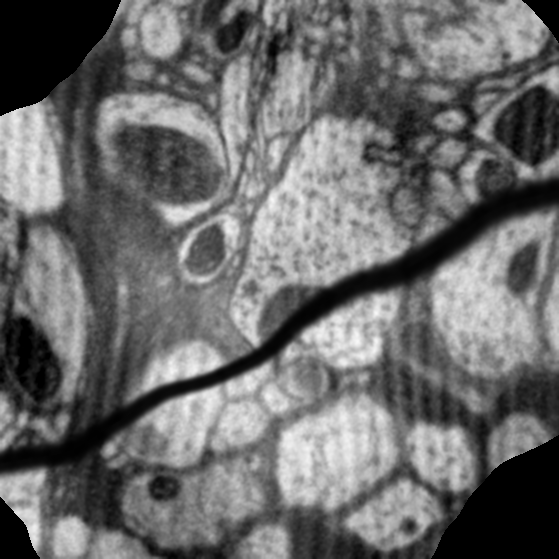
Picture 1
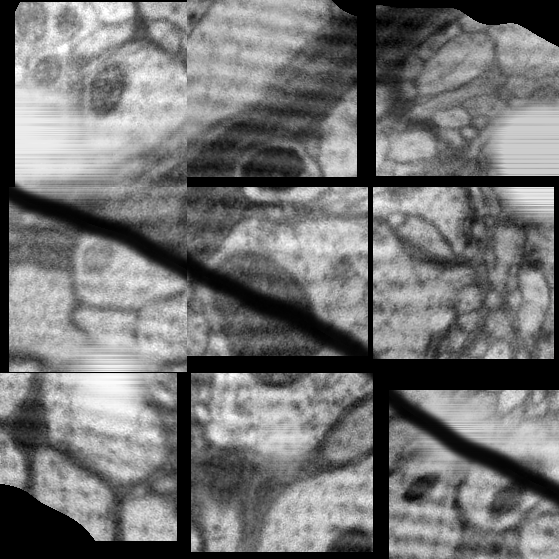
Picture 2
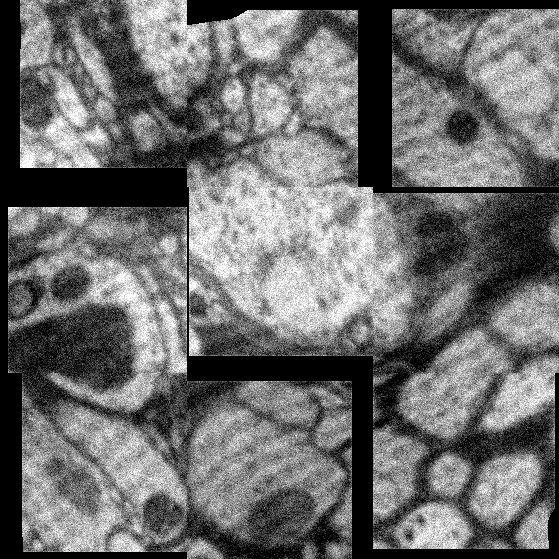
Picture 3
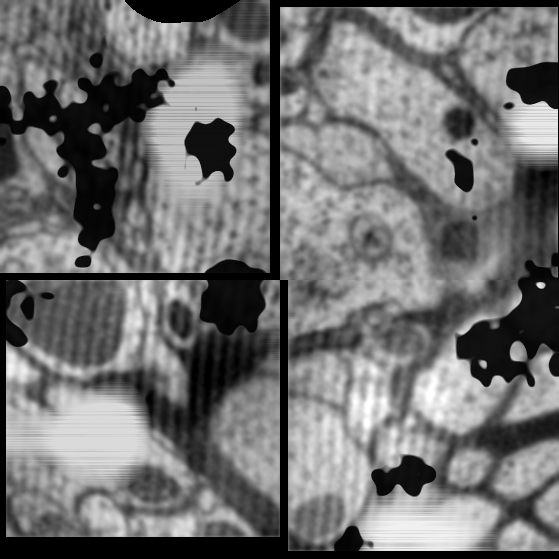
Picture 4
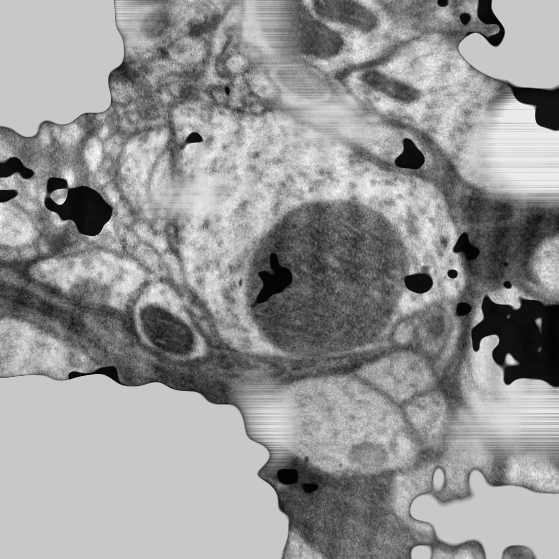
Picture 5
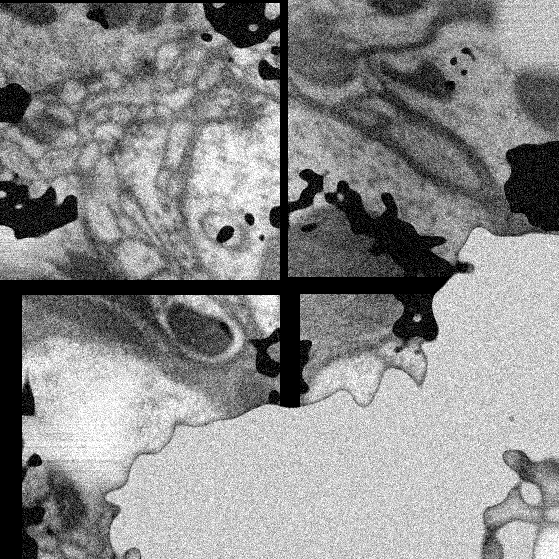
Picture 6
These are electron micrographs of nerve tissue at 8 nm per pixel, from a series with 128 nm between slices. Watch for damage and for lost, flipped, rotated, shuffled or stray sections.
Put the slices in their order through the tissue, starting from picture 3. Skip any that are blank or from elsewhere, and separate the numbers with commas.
3, 4, 1, 5, 2, 6

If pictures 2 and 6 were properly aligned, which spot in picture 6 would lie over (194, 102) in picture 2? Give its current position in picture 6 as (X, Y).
(167, 427)

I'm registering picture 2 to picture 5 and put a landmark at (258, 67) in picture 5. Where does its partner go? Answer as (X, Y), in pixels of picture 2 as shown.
(498, 412)

